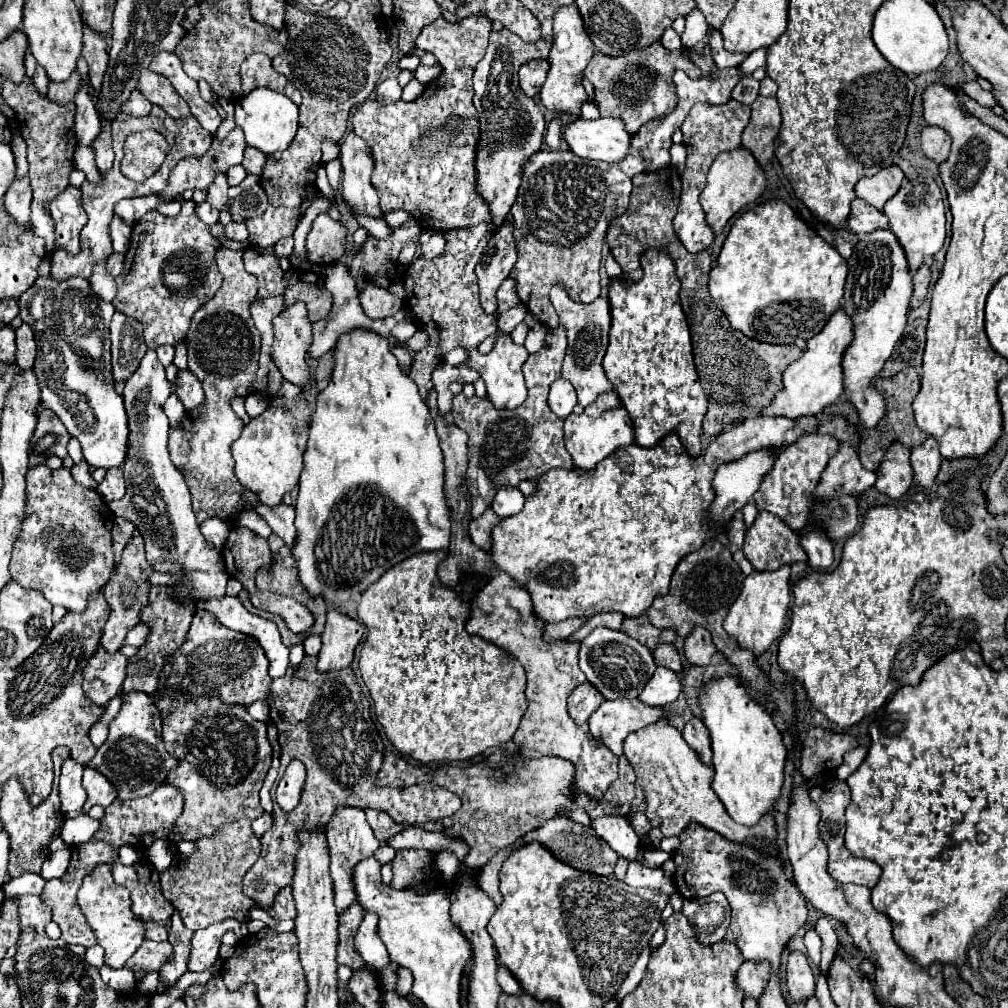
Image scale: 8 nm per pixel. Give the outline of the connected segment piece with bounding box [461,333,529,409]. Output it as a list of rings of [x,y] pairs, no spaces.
[[[501,333],[495,341],[495,347],[489,353],[479,353],[479,349],[469,349],[467,351],[467,361],[461,363],[461,367],[469,367],[475,369],[481,379],[487,385],[487,397],[491,399],[491,403],[495,405],[495,409],[517,409],[519,405],[523,405],[523,401],[527,399],[527,387],[523,381],[523,361],[529,357],[527,349],[523,345],[515,345],[509,333]]]

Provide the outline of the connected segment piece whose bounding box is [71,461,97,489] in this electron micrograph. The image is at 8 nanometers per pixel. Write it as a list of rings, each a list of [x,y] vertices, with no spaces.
[[[85,461],[79,463],[79,465],[75,465],[75,467],[71,469],[71,473],[73,473],[75,481],[79,481],[81,485],[91,487],[91,489],[97,489],[97,481],[91,477],[91,473],[89,473],[89,465],[87,465]]]

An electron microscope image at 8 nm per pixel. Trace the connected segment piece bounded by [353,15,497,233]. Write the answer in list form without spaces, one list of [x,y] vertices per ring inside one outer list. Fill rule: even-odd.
[[[473,15],[459,23],[449,23],[447,19],[439,17],[431,27],[425,27],[419,41],[415,43],[416,50],[435,53],[443,71],[441,75],[425,85],[423,95],[417,101],[405,103],[397,101],[391,105],[381,105],[375,99],[367,99],[363,105],[355,109],[353,115],[353,131],[363,137],[371,149],[371,159],[375,163],[373,185],[377,191],[385,191],[387,199],[381,201],[383,213],[405,209],[423,231],[451,231],[451,229],[469,229],[479,223],[491,225],[491,231],[497,233],[495,221],[491,219],[491,209],[487,209],[487,201],[479,197],[475,189],[475,145],[479,145],[479,121],[477,109],[473,105],[473,71],[477,63],[483,59],[487,49],[489,33],[491,33],[491,19]]]

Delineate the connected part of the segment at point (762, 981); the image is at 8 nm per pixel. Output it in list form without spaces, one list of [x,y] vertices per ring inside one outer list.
[[[743,961],[735,975],[735,983],[745,993],[745,997],[759,997],[769,981],[771,965],[767,961]]]

